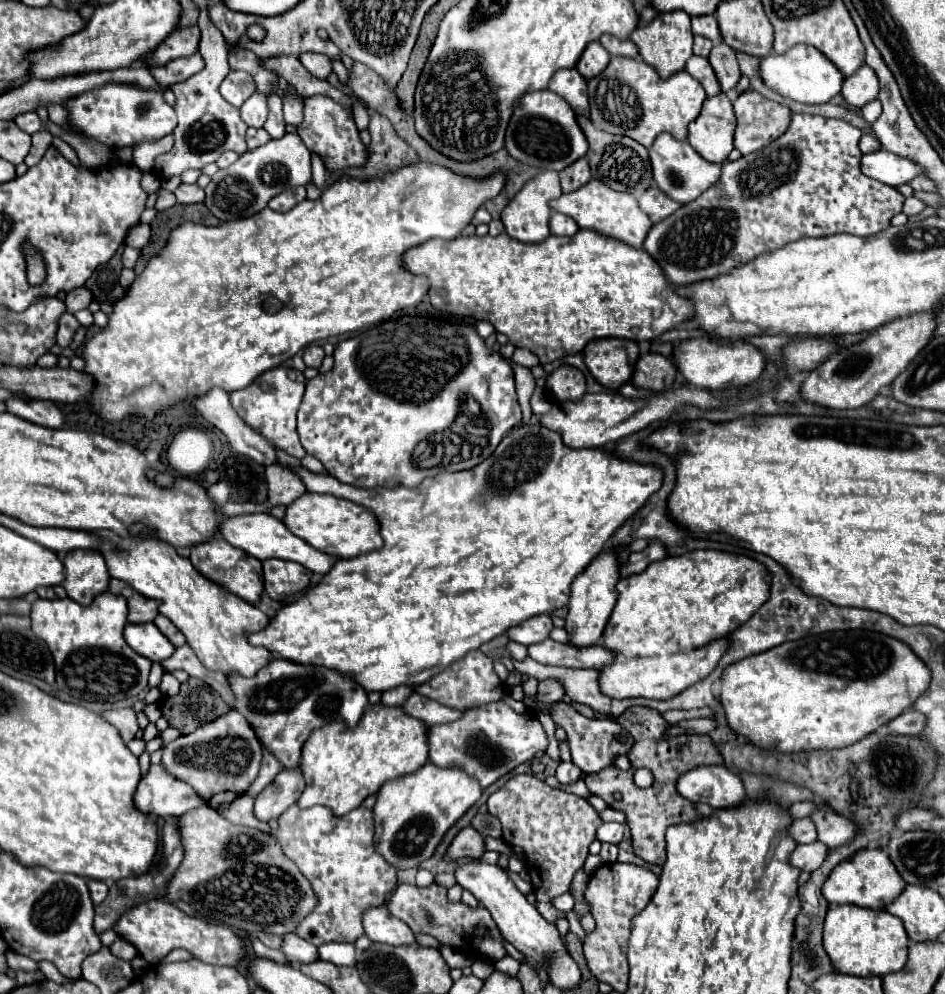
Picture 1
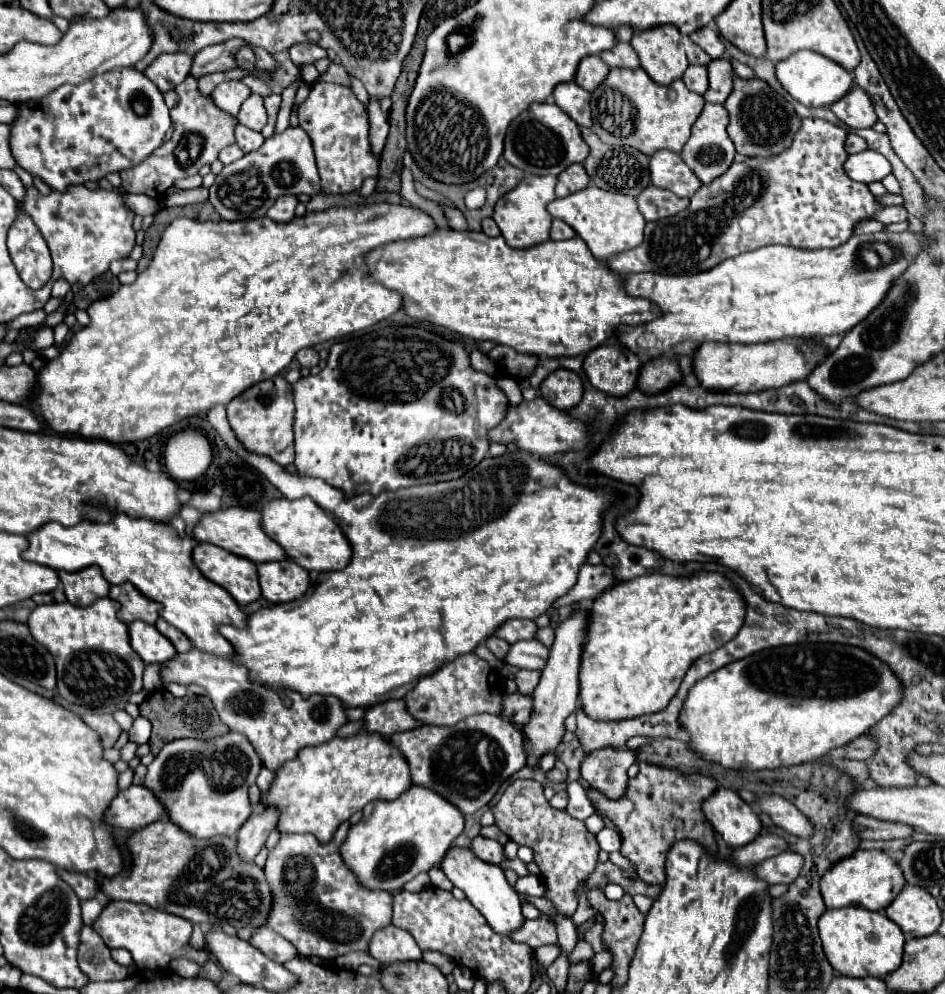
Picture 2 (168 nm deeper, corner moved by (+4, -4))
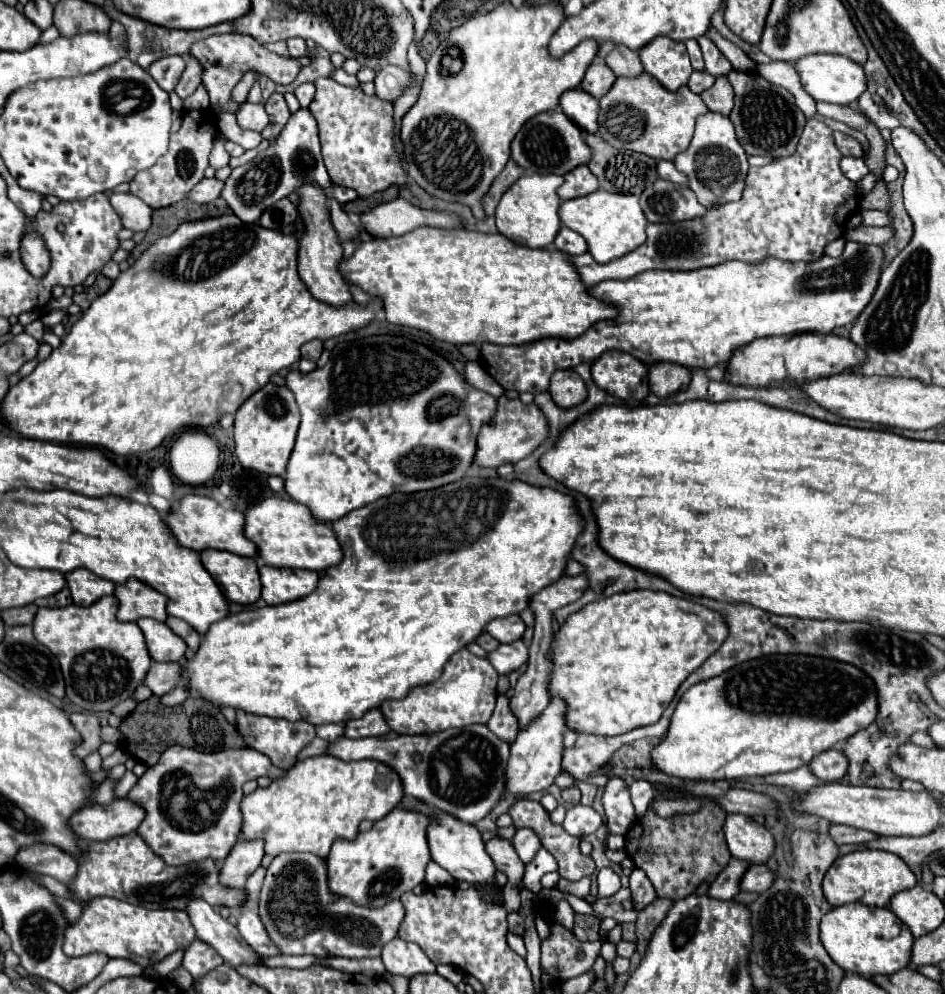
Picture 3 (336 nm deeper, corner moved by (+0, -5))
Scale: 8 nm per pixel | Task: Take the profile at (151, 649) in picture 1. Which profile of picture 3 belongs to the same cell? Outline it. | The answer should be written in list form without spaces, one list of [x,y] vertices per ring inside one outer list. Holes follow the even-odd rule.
[[[139,618],[137,624],[145,634],[149,654],[155,662],[179,662],[185,658],[185,640],[173,634],[167,624],[153,618]]]

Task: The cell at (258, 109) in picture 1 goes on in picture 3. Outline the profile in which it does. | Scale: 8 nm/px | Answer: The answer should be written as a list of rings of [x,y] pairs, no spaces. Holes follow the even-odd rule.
[[[243,102],[237,108],[235,118],[243,130],[255,130],[255,132],[261,132],[269,122],[269,116],[267,116],[263,104],[251,104],[251,102]]]

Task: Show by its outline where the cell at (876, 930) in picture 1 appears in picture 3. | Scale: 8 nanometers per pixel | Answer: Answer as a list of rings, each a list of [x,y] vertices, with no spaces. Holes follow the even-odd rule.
[[[843,904],[829,910],[821,920],[821,942],[829,956],[845,970],[861,976],[895,974],[911,962],[913,934],[911,930],[889,910],[869,908],[865,904]]]

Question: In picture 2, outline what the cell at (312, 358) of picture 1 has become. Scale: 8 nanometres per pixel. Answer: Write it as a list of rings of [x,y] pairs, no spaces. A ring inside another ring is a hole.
[[[301,349],[301,351],[297,353],[297,361],[301,363],[301,367],[311,369],[311,367],[315,367],[315,365],[319,363],[319,355],[317,355],[315,349]]]

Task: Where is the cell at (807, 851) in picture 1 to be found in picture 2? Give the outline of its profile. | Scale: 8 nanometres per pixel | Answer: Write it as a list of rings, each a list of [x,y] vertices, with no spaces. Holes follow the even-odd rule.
[[[783,851],[781,855],[775,855],[763,863],[757,865],[757,875],[775,885],[775,883],[793,883],[799,873],[803,869],[803,855],[799,853],[793,853],[793,851]]]

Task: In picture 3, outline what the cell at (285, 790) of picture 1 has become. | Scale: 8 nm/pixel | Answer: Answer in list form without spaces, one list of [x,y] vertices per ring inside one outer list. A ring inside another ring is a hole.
[[[237,842],[223,860],[219,882],[225,888],[243,890],[247,878],[259,868],[263,858],[263,842]]]

